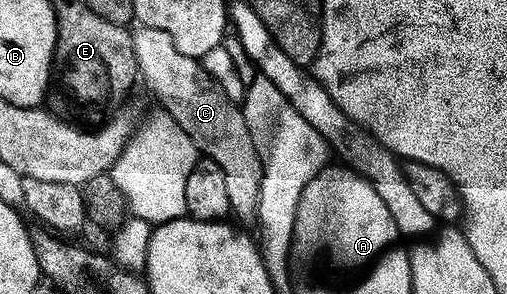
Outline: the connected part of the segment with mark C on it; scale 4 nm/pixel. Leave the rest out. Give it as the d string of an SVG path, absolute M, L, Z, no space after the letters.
M138 25L136 29L132 31L133 51L140 81L145 81L146 88L165 105L162 106L164 113L175 119L198 151L219 164L225 179L229 181L229 193L235 199L236 213L238 210L243 221L252 223L257 204L256 193L261 189L261 171L257 149L245 123L244 109L227 97L225 89L206 72L198 59L183 56L167 32L143 25Z

